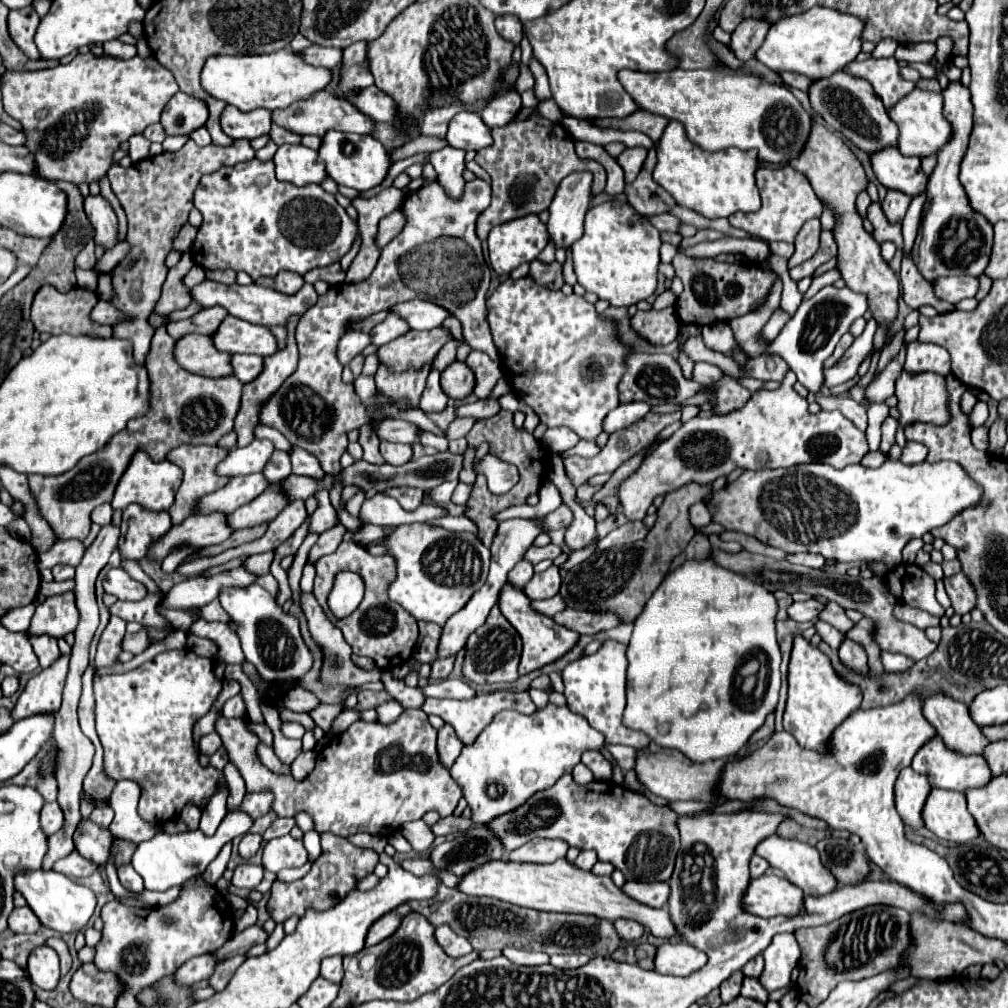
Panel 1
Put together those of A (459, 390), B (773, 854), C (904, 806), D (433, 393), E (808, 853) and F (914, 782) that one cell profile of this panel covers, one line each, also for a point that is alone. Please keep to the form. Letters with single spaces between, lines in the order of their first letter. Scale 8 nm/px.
A
B E
C F
D

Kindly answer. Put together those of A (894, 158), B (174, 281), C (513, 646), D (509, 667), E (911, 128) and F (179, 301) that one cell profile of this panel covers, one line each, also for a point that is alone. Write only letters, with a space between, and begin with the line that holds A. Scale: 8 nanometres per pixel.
A
B F
C D
E

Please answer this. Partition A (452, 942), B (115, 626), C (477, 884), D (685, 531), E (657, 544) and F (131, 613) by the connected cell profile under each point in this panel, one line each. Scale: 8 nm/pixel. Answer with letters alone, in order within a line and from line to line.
A
B
C
D E
F

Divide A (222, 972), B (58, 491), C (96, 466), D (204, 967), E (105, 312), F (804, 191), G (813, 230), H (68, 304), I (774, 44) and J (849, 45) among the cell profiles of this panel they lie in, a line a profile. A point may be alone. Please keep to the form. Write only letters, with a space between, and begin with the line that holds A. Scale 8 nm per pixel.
A
B C
D
E
F
G
H
I J

